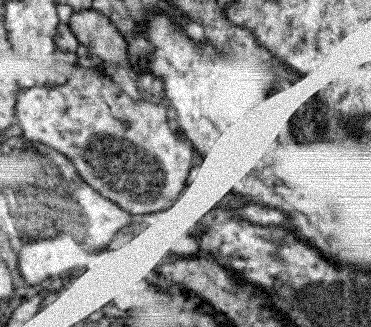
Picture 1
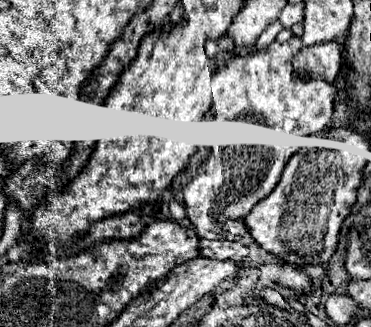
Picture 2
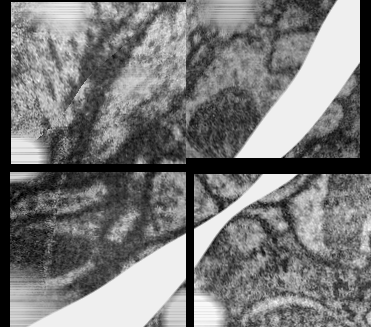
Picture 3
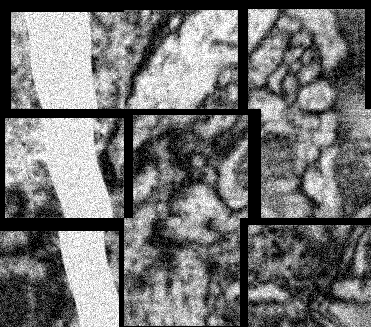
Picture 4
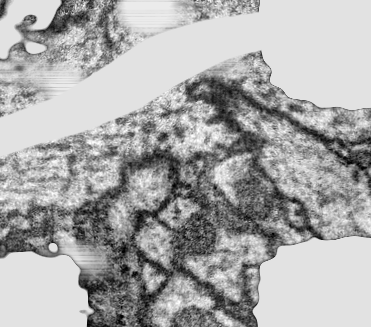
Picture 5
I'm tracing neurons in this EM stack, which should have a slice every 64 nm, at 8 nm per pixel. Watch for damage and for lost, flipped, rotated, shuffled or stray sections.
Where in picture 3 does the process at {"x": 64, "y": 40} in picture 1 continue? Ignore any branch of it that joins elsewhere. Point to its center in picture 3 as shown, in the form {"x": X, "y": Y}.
{"x": 265, "y": 4}

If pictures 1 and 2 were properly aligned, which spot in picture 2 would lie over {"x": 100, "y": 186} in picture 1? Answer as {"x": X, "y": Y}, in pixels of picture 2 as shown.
{"x": 260, "y": 196}

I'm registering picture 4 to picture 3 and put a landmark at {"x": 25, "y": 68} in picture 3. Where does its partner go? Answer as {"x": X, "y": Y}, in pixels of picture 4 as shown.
{"x": 26, "y": 87}

